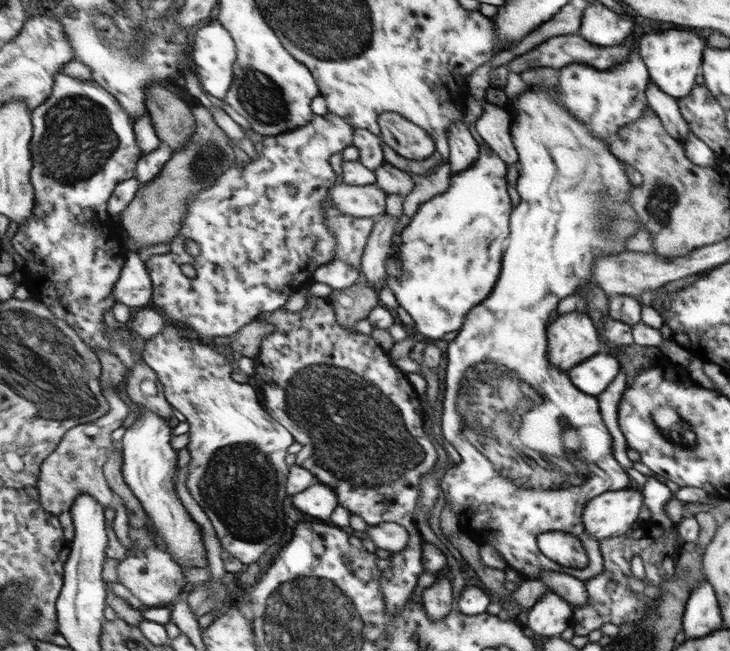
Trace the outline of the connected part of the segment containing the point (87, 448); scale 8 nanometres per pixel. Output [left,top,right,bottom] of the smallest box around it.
[37,388,133,516]

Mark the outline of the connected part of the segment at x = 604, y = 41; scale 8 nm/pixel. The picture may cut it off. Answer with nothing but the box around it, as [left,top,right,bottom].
[579,1,632,46]

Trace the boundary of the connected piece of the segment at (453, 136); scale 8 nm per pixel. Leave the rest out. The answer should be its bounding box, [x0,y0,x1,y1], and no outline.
[449,120,481,175]

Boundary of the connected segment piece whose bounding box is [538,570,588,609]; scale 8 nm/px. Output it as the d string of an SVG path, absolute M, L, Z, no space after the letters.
M546 570L538 576L540 581L550 587L550 590L556 592L558 596L564 597L569 604L574 604L574 608L582 608L588 602L588 593L586 593L586 585L584 581L575 576L562 574L562 572L554 572L554 570Z

